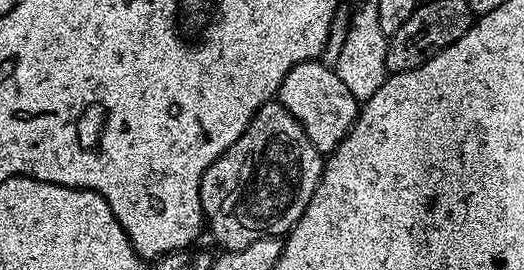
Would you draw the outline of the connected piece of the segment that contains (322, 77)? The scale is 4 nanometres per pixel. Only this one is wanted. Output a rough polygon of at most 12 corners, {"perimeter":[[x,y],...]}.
{"perimeter":[[303,61],[279,104],[322,155],[352,129],[358,102],[335,68]]}

